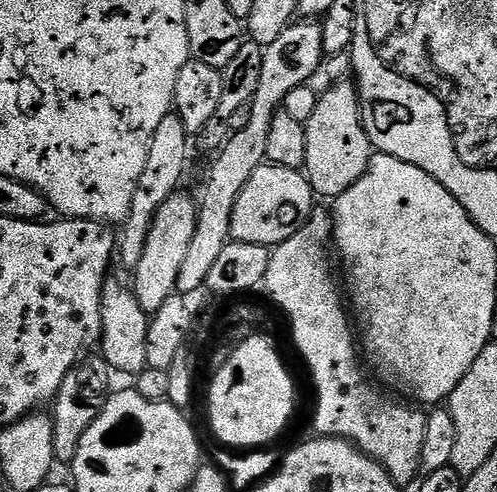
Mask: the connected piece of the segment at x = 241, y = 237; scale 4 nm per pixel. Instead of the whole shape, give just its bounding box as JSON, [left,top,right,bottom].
[231,165,313,249]

